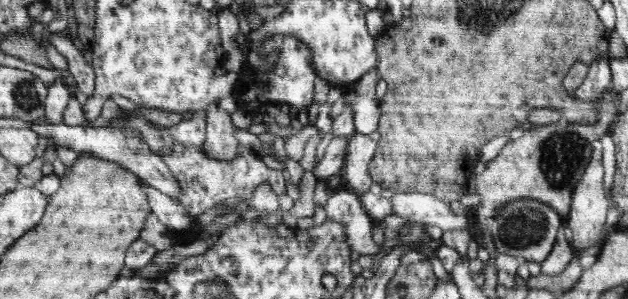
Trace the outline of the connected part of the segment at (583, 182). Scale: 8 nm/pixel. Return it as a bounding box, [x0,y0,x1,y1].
[564,138,611,252]

